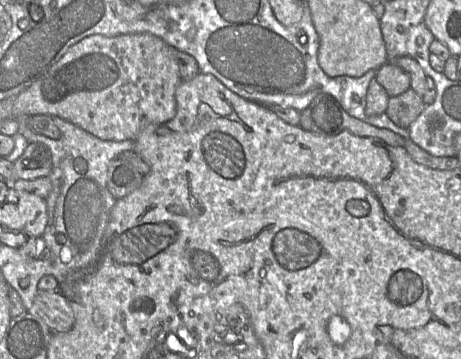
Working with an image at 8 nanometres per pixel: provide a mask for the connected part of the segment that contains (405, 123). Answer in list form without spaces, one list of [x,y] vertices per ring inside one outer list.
[[[409,88],[404,93],[389,98],[385,114],[395,125],[408,129],[425,106],[422,97]]]

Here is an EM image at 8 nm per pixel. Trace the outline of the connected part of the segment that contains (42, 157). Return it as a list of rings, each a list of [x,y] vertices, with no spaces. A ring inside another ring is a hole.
[[[40,142],[28,143],[23,154],[14,162],[15,181],[49,177],[52,167],[50,149]]]

